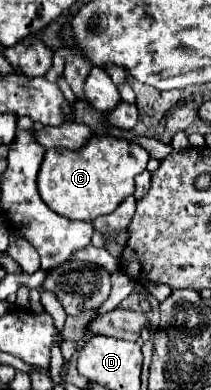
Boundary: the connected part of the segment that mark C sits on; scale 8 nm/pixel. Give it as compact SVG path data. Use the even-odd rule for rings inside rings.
M92 135L86 141L86 145L76 151L62 149L62 147L54 147L46 151L38 173L38 191L42 201L58 215L76 221L94 221L100 215L112 213L128 195L134 193L134 177L146 169L148 161L150 161L148 151L138 143L118 139L112 135Z

